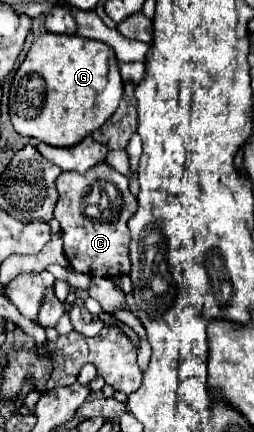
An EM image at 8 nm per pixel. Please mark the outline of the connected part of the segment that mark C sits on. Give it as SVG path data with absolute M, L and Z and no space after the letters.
M98 163L86 173L60 173L56 179L60 193L54 219L64 231L64 255L74 271L98 277L120 277L130 273L130 233L128 219L136 211L136 197L128 189L128 179L108 163Z

